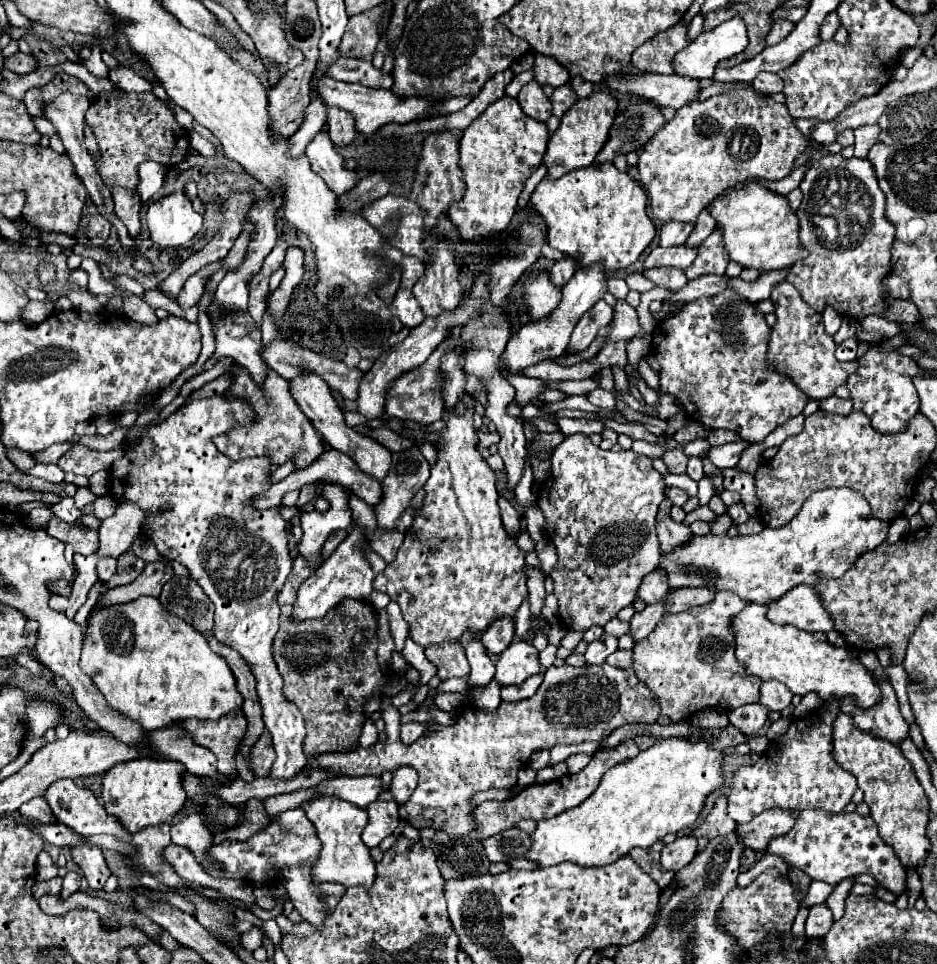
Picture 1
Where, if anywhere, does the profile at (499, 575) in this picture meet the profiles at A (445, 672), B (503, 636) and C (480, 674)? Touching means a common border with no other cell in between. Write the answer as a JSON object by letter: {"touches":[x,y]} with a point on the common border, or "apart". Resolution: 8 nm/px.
{"A":{"touches":[443,643]},"B":{"touches":[494,621]},"C":{"touches":[468,634]}}

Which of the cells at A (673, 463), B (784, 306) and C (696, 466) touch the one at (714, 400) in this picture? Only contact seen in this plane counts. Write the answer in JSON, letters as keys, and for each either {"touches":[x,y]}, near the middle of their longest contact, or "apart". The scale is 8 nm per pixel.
{"A":"apart","B":{"touches":[779,371]},"C":"apart"}

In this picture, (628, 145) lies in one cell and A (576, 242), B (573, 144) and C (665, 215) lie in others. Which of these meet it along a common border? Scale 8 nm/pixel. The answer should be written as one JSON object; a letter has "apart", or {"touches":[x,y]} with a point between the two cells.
{"A":{"touches":[604,161]},"B":{"touches":[607,138]},"C":{"touches":[653,136]}}

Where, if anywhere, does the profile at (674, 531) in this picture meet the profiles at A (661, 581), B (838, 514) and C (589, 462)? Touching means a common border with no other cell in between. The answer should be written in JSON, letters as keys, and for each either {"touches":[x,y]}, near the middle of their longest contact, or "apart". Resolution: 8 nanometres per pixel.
{"A":"apart","B":{"touches":[678,547]},"C":{"touches":[655,526]}}

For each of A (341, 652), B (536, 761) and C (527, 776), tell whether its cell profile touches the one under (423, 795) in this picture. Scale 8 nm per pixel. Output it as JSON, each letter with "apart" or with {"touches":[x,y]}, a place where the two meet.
{"A":{"touches":[327,752]},"B":{"touches":[536,751]},"C":{"touches":[518,771]}}

